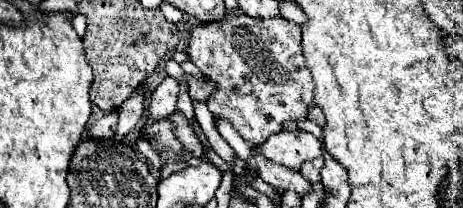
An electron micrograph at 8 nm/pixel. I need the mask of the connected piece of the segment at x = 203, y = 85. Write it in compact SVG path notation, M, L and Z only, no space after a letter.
M186 75L186 79L188 79L188 83L190 83L190 97L192 97L194 101L206 101L206 99L214 93L214 85L212 85L208 79L198 81L198 79L190 77L190 75Z

